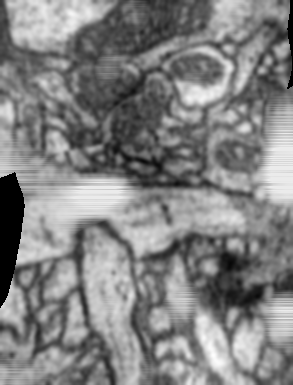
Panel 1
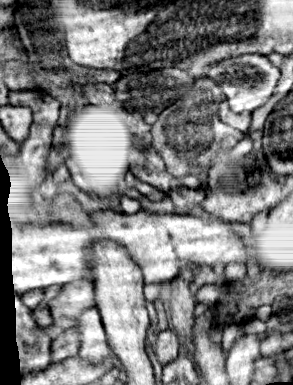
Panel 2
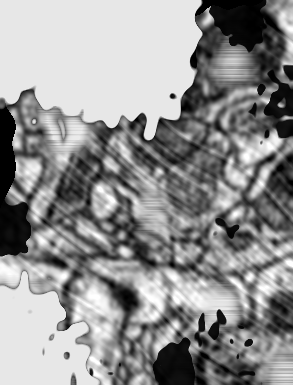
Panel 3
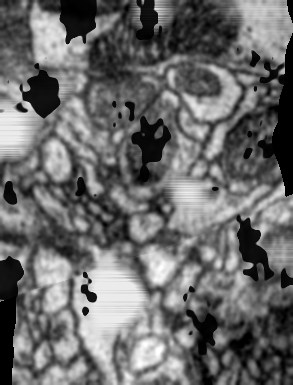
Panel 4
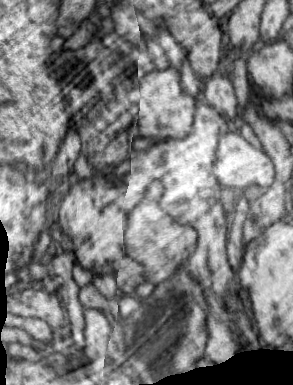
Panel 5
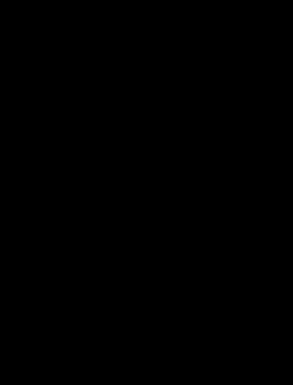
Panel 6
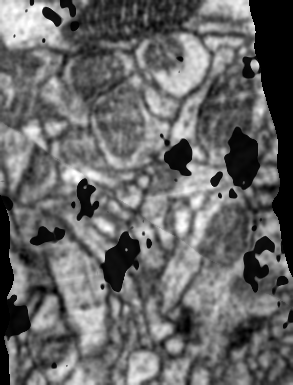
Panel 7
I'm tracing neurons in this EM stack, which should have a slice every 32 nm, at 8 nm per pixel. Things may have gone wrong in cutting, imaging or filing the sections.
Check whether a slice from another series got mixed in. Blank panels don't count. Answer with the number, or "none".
5

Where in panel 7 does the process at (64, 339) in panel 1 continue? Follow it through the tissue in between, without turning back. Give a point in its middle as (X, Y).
(55, 352)

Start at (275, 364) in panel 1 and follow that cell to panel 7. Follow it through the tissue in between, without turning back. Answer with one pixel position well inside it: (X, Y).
(237, 376)

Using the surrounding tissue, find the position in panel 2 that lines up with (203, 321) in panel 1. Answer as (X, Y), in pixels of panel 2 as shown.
(203, 344)

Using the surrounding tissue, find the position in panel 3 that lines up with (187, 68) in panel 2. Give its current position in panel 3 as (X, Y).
(201, 118)

